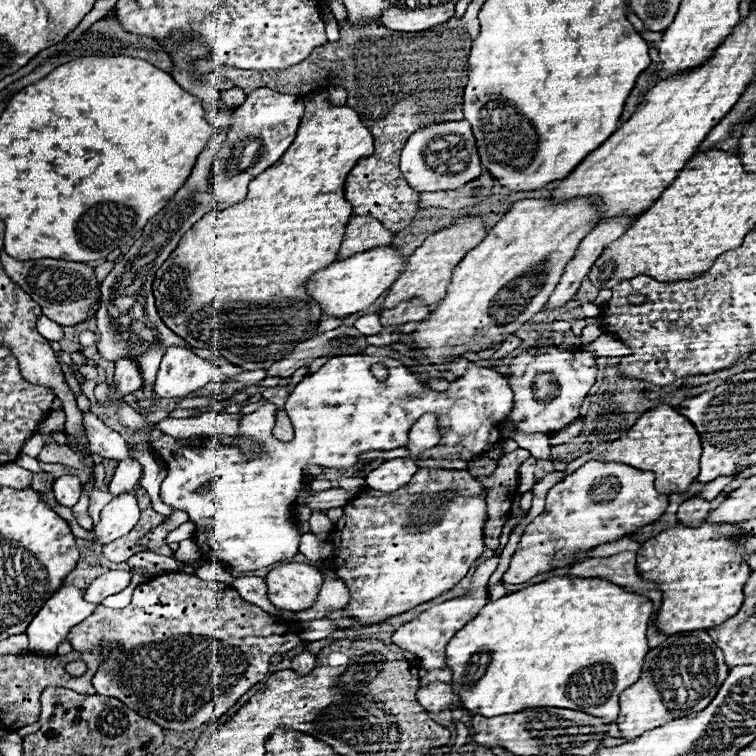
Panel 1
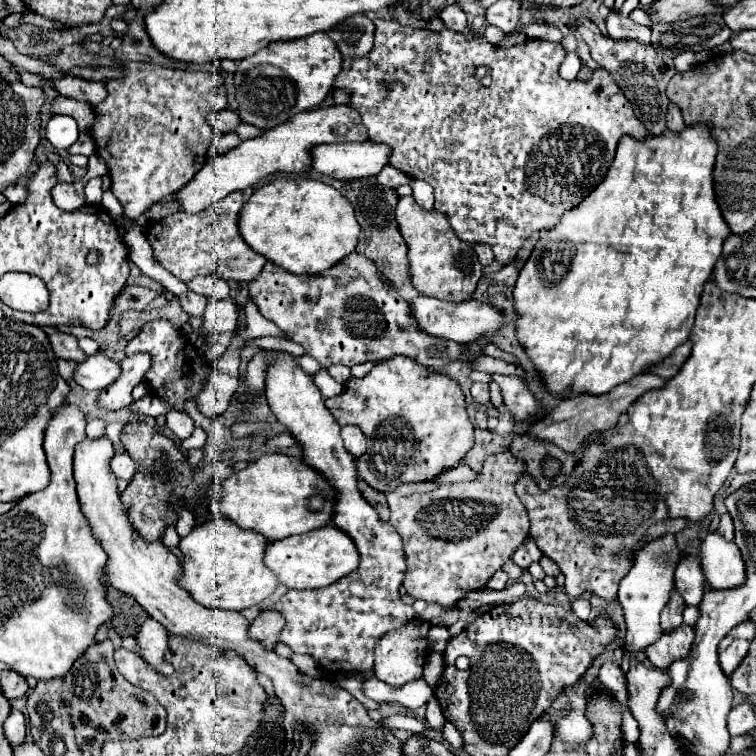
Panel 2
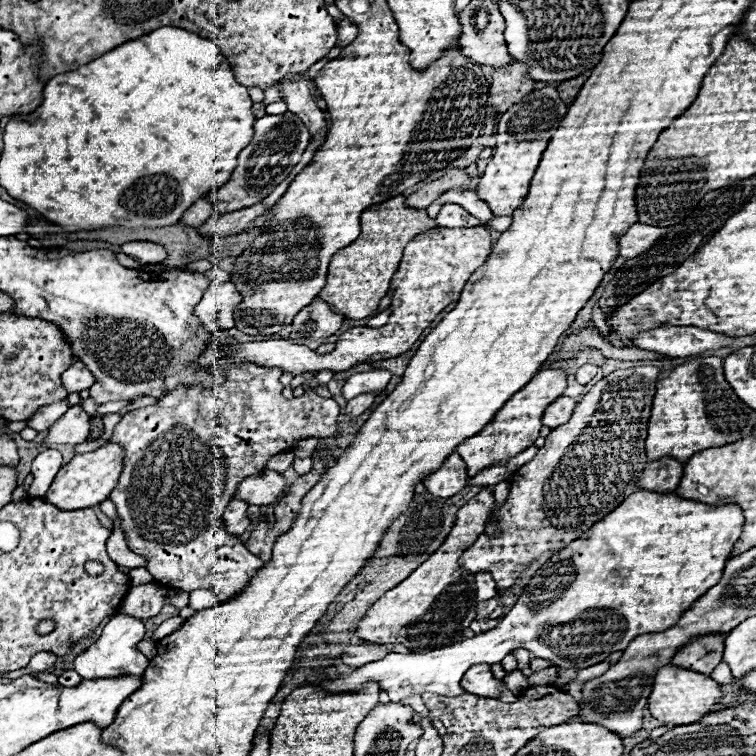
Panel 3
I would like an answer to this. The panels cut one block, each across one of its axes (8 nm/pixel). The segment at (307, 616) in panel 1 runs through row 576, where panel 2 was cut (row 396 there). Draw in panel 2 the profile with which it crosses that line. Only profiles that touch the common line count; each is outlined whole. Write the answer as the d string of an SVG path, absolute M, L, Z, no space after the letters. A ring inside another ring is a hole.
M320 370L318 374L314 374L314 382L320 388L324 398L332 398L332 396L340 396L340 392L344 392L344 386L340 382L336 382L326 370Z

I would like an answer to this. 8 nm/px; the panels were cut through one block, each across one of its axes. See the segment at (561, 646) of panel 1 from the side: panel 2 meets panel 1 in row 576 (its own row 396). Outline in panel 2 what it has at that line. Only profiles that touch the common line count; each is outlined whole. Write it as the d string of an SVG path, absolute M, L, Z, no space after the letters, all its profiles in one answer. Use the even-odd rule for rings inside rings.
M704 124L688 126L682 134L672 134L666 132L664 136L650 136L646 140L634 140L630 136L622 136L618 142L616 158L606 174L606 178L588 194L588 198L582 200L576 208L568 210L562 214L560 222L550 228L540 232L540 238L522 266L518 280L514 284L514 312L516 312L516 338L518 344L526 350L534 370L542 378L546 390L556 396L556 398L568 398L568 396L580 396L580 394L608 394L612 388L618 384L624 384L632 380L636 374L648 372L652 366L660 364L666 356L672 354L672 350L680 344L684 344L690 336L696 308L700 304L702 288L706 280L712 274L712 268L722 252L722 242L730 236L728 224L722 218L722 212L714 200L714 184L712 184L712 166L716 160L716 140L712 138L712 132Z

